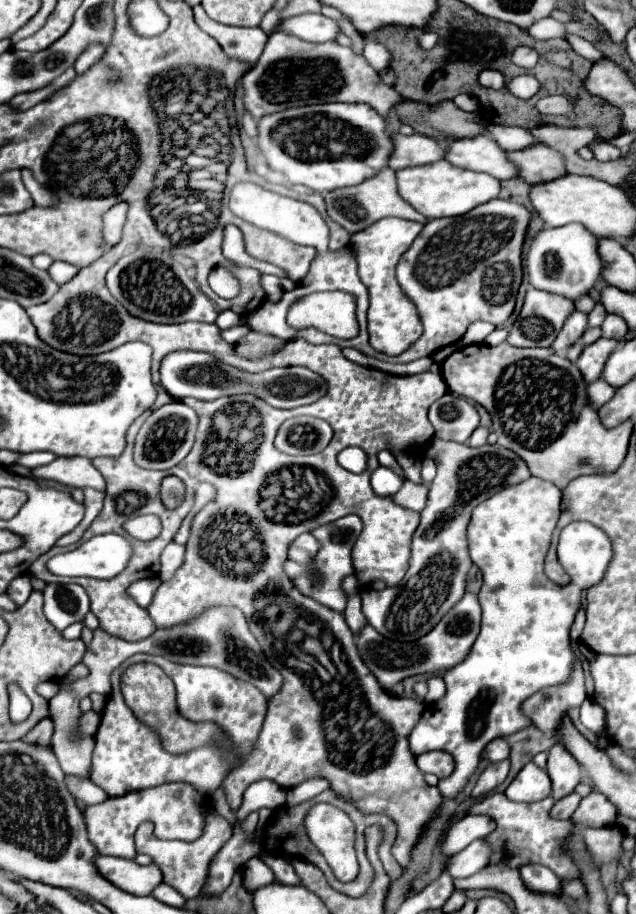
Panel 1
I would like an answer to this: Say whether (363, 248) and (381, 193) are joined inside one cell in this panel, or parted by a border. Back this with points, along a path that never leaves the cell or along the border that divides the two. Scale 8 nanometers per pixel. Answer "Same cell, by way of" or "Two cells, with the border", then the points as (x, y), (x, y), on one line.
Two cells, with the border (351, 235), (360, 232), (360, 230), (365, 230), (378, 220), (387, 217), (405, 218), (406, 220), (421, 222), (425, 225)

